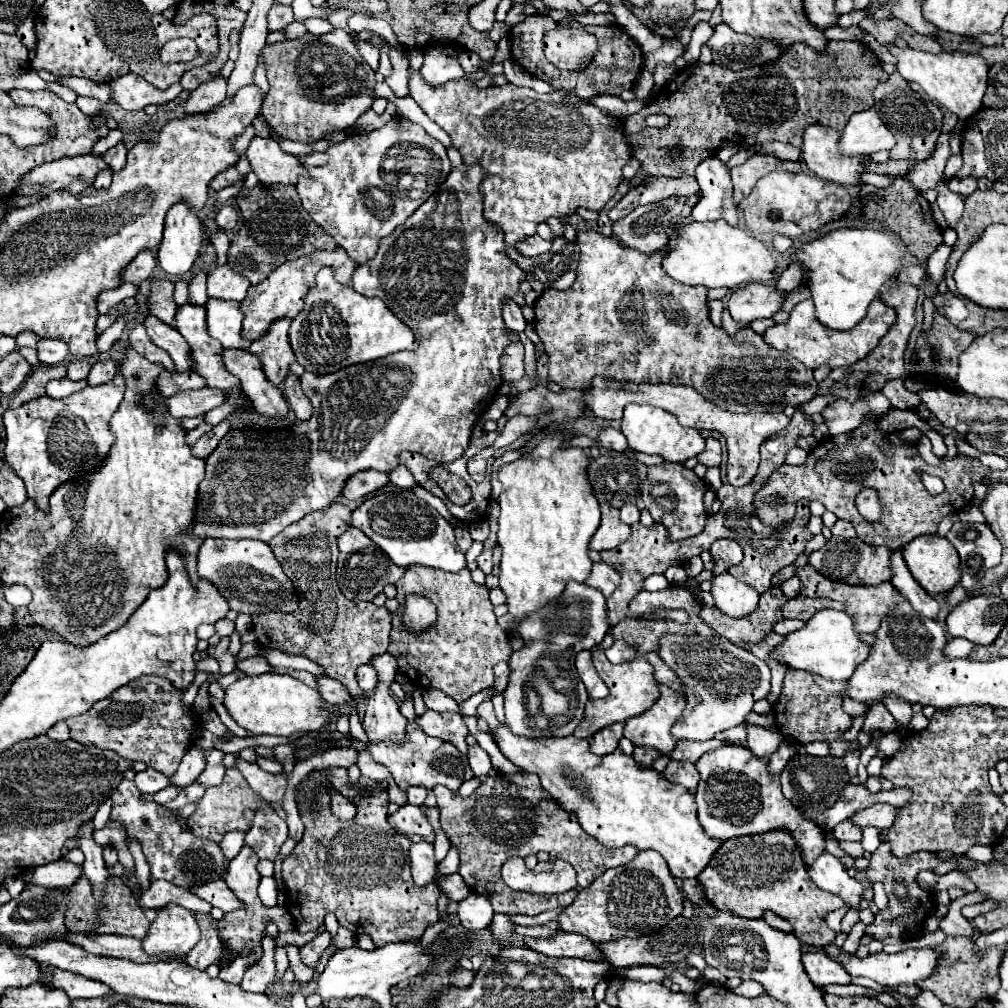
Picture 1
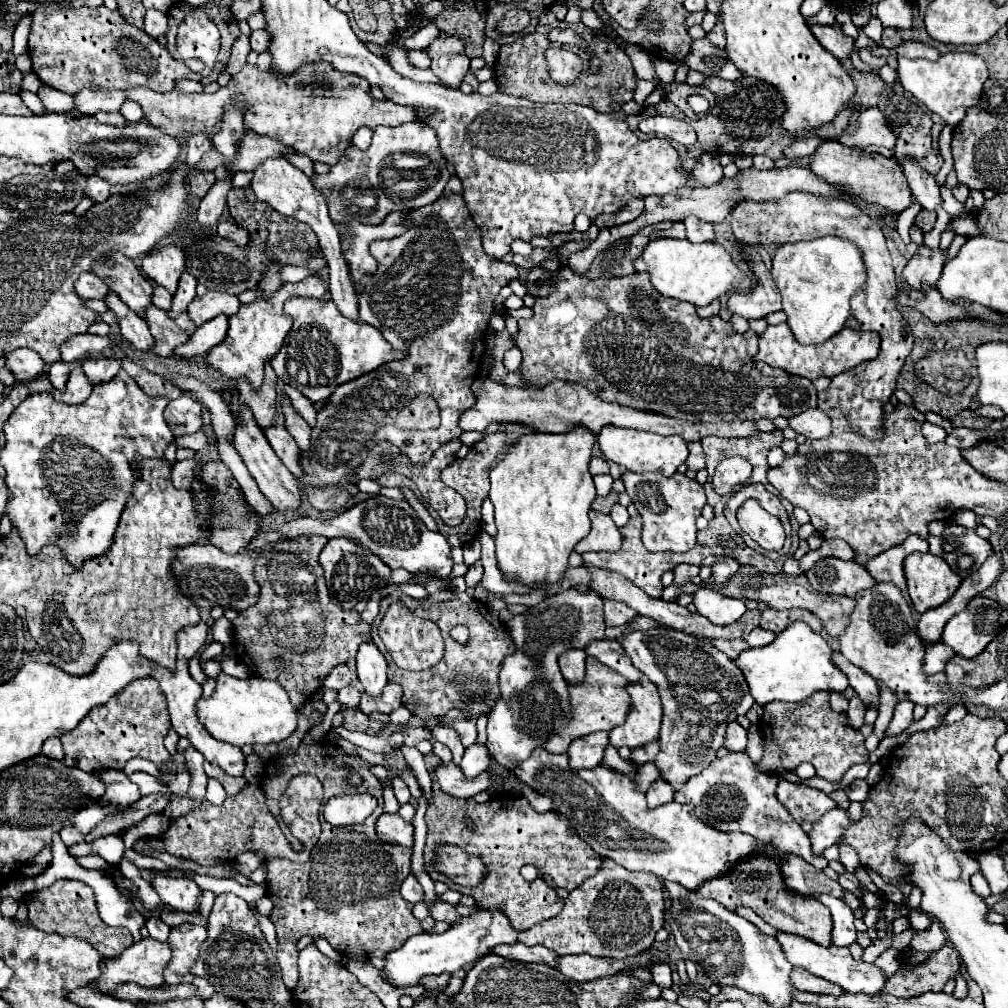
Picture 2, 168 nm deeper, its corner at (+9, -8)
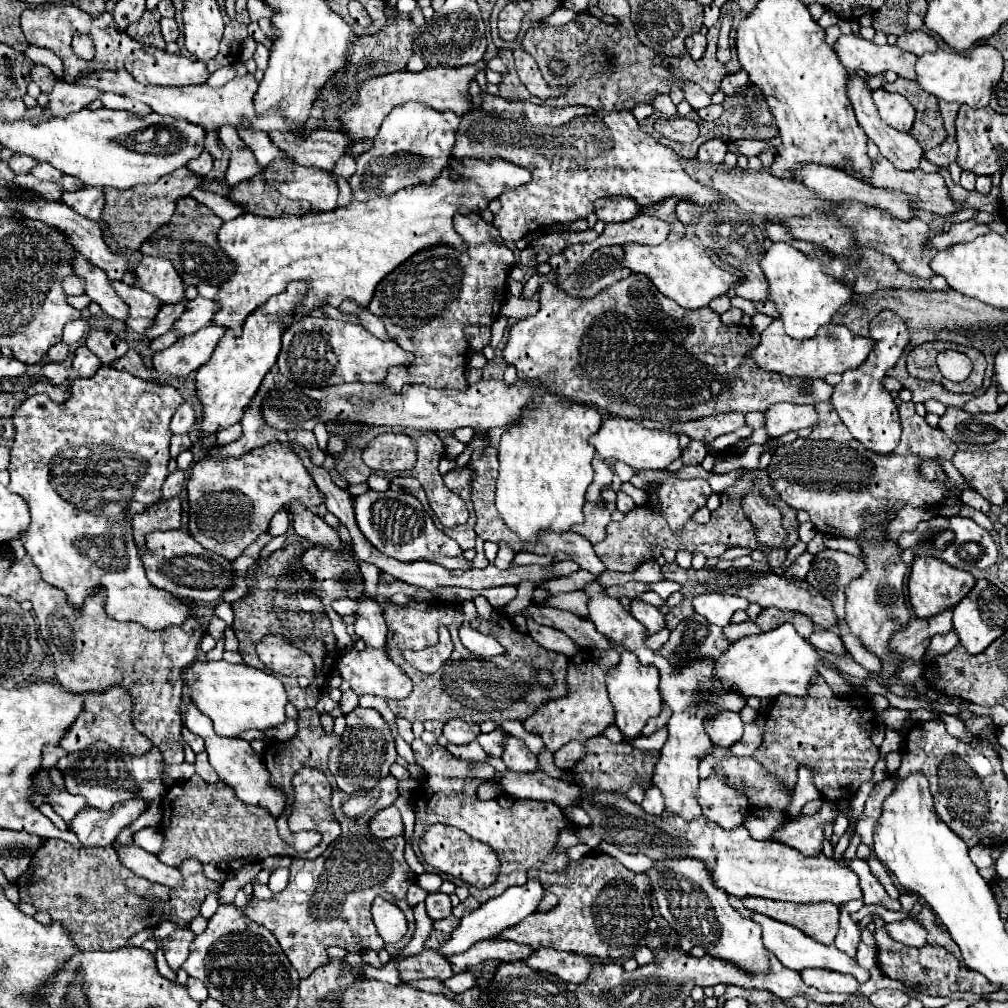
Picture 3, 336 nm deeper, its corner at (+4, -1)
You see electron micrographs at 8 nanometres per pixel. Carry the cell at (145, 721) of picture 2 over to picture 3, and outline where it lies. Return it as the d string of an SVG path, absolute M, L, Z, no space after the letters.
M112 685L106 693L92 693L86 699L84 711L80 713L80 719L76 719L76 723L70 727L68 735L64 735L64 739L60 741L60 747L64 747L64 751L72 753L72 751L84 751L90 747L90 743L96 741L104 741L110 747L118 749L124 755L144 755L152 749L152 741L146 739L146 735L142 735L134 723L132 723L132 693L128 689L124 689L122 685Z

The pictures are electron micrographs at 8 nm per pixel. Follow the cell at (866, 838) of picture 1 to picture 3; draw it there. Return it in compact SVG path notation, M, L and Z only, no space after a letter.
M874 915L872 923L876 925L874 937L876 937L876 947L878 947L878 965L882 969L884 975L888 975L890 979L898 979L904 985L924 985L928 995L938 995L938 997L948 997L956 991L970 991L976 995L988 995L994 993L996 987L992 987L992 983L988 983L988 979L984 979L980 973L972 971L972 969L962 969L958 965L958 961L940 945L924 945L922 949L916 947L908 947L904 943L894 941L888 931L886 931L886 921L880 915Z

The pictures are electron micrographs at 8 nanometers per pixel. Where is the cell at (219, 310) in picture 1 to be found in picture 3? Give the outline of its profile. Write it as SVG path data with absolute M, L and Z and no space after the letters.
M212 323L188 337L178 339L174 345L154 355L154 369L166 375L188 375L190 371L196 371L210 359L224 331L226 327Z

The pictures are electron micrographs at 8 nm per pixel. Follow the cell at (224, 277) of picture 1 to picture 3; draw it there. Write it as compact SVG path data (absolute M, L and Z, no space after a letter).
M196 297L196 299L190 299L186 303L186 311L184 315L176 321L176 331L180 331L180 337L184 335L190 335L202 327L206 327L208 323L212 323L214 315L216 315L216 301L214 299L204 299L204 297Z

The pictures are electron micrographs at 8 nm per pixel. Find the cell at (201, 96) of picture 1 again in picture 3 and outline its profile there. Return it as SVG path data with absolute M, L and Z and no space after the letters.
M202 151L202 155L200 157L196 157L196 159L192 159L192 161L188 161L188 169L192 169L192 171L196 171L198 175L208 175L210 171L212 171L212 155L208 153L208 151Z

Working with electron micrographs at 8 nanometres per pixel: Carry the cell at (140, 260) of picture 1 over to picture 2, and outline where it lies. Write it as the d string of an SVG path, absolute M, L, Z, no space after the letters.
M87 272L87 274L81 274L75 282L75 294L79 294L79 298L83 300L89 300L89 298L105 298L109 294L109 288L107 284L97 278L95 274Z

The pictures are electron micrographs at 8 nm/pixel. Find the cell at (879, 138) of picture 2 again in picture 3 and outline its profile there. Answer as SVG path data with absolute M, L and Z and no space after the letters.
M876 89L872 93L872 99L878 107L880 117L894 129L898 131L910 131L912 123L914 123L914 107L898 93L888 93L884 89Z

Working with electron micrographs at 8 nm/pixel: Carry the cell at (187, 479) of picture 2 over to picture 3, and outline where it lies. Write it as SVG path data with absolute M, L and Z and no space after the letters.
M176 469L174 473L170 473L162 487L162 499L172 499L180 495L184 489L184 483L186 483L186 473L182 469Z

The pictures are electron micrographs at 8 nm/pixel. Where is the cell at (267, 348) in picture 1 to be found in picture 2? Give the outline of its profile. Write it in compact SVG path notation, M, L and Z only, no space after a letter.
M271 364L265 366L265 380L259 390L253 390L247 380L239 380L237 392L243 398L243 404L251 410L257 426L261 430L271 428L275 416L275 400L277 400L277 376Z

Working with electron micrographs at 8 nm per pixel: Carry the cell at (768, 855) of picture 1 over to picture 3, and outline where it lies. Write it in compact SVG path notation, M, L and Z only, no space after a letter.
M744 897L742 903L746 909L798 927L824 945L834 943L838 931L838 907L834 903L786 903L764 897Z

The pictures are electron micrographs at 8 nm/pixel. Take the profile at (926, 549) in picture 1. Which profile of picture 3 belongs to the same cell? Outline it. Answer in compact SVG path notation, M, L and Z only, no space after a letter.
M916 557L912 563L910 579L908 579L908 595L910 595L910 603L914 607L914 613L918 617L930 617L934 613L940 613L944 607L954 607L974 587L974 583L976 583L976 579L968 571L956 569L942 559Z

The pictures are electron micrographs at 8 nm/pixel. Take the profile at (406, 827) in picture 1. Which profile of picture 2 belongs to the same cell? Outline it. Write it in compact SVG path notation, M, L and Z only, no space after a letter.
M381 814L375 826L379 840L389 844L401 844L401 846L413 846L413 826L405 822L399 814Z

